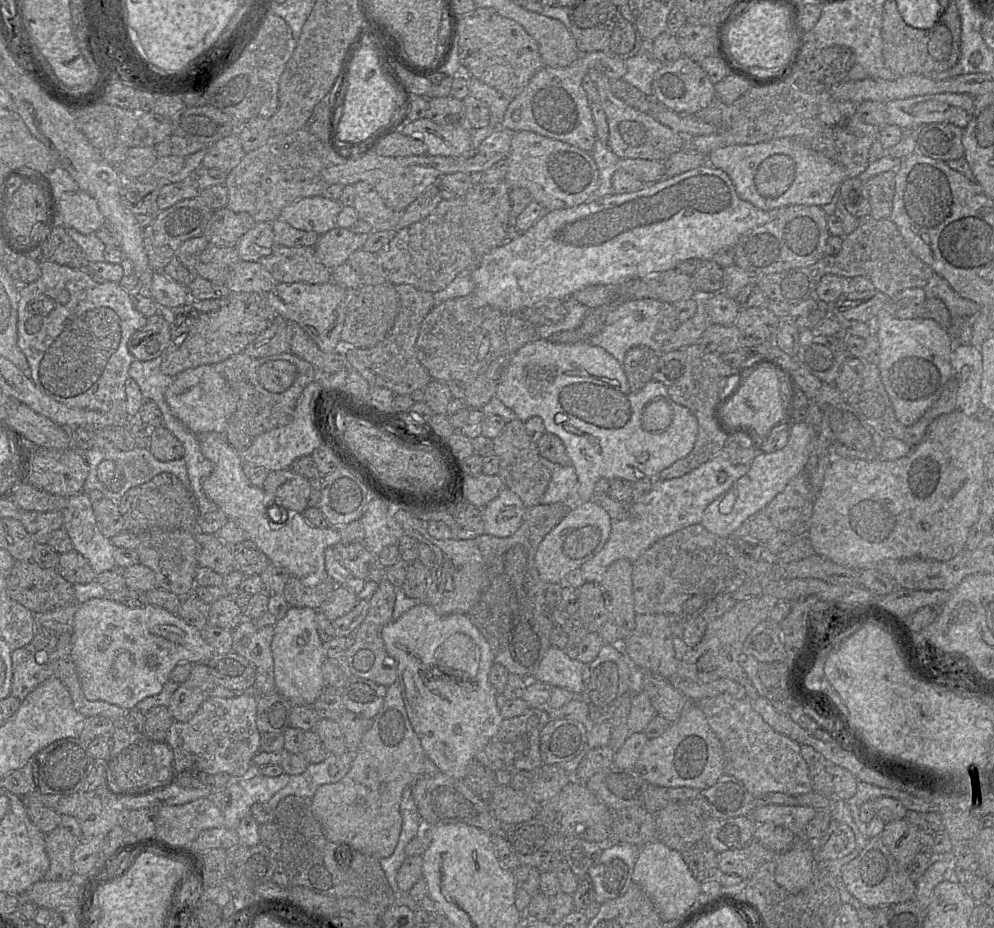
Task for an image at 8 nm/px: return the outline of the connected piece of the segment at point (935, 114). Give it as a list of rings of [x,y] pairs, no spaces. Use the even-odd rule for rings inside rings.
[[[934,93],[885,103],[887,124],[913,129],[928,123],[952,123],[965,128],[973,115],[974,97],[960,93]]]

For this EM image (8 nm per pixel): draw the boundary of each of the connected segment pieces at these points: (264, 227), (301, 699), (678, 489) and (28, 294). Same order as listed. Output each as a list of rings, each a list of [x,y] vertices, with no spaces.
[[[257,222],[237,242],[235,248],[242,261],[261,261],[275,247],[272,223]]]
[[[290,608],[274,626],[271,649],[276,693],[293,705],[312,707],[326,687],[322,674],[326,657],[316,626],[316,614],[317,610],[312,608]]]
[[[718,454],[700,465],[691,472],[667,480],[655,479],[652,490],[642,501],[632,503],[629,509],[629,516],[624,520],[611,519],[611,532],[608,541],[592,559],[588,560],[579,568],[585,582],[600,584],[607,568],[619,559],[627,559],[632,564],[642,554],[660,539],[694,524],[700,524],[702,514],[709,504],[724,494],[730,487],[750,469],[750,464],[732,464],[724,454]]]
[[[43,261],[40,266],[40,277],[19,287],[17,345],[28,361],[29,377],[41,392],[67,406],[127,415],[125,382],[134,360],[128,342],[147,323],[147,318],[133,307],[131,294],[119,283],[93,276],[86,269],[50,261]]]

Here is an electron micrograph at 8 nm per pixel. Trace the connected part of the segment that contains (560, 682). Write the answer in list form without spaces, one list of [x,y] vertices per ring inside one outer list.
[[[550,647],[541,661],[533,680],[547,683],[554,688],[564,688],[575,696],[583,691],[585,664],[569,658],[564,650]]]

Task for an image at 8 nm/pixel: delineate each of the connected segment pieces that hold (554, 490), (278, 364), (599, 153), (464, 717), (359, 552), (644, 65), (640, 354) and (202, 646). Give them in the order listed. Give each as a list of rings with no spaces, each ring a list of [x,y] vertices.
[[[540,456],[541,463],[550,471],[551,479],[540,504],[568,502],[573,495],[578,478],[572,465],[561,466]]]
[[[240,352],[213,366],[238,396],[236,410],[224,431],[227,441],[236,451],[245,451],[261,434],[288,424],[304,389],[320,380],[320,372],[315,366],[292,352],[262,358]]]
[[[597,139],[590,152],[599,170],[599,187],[589,201],[614,194],[612,177],[618,170],[619,157],[609,148],[608,144]]]
[[[420,601],[398,620],[388,623],[382,630],[382,637],[388,654],[396,662],[398,684],[407,715],[425,756],[439,772],[463,780],[468,765],[493,740],[504,720],[496,704],[498,694],[489,682],[494,664],[489,643],[467,614],[440,616],[425,601]]]
[[[362,542],[342,544],[333,547],[340,563],[351,573],[352,577],[367,580],[370,568],[377,558]]]
[[[638,53],[624,62],[627,72],[622,79],[653,98],[653,78],[663,64],[657,59],[649,59]]]
[[[636,346],[627,351],[623,369],[631,392],[641,390],[652,380],[660,354],[646,346]]]
[[[92,598],[82,604],[78,604],[78,607],[77,607],[77,610],[76,610],[76,613],[74,615],[74,622],[73,622],[73,633],[72,633],[72,660],[74,662],[74,665],[75,665],[75,668],[76,668],[76,671],[77,671],[77,674],[78,674],[78,677],[79,677],[79,680],[80,680],[80,684],[81,684],[81,688],[82,688],[82,691],[83,691],[83,694],[85,696],[85,698],[89,701],[104,701],[104,702],[107,702],[107,703],[110,703],[110,704],[113,704],[113,705],[117,705],[119,706],[120,708],[128,711],[130,709],[133,709],[136,707],[136,705],[148,698],[148,697],[151,697],[151,696],[155,696],[155,695],[158,695],[164,685],[169,681],[169,675],[171,673],[171,671],[180,663],[184,663],[184,662],[190,662],[192,664],[197,664],[197,663],[207,663],[211,658],[213,658],[214,655],[218,655],[218,654],[214,654],[214,649],[203,639],[202,637],[202,633],[200,630],[198,630],[197,628],[187,624],[182,618],[180,618],[177,614],[172,614],[170,612],[168,612],[167,610],[161,608],[161,607],[158,607],[158,606],[155,606],[155,605],[152,605],[152,604],[148,604],[147,606],[143,607],[143,608],[130,608],[130,607],[127,607],[121,603],[118,603],[118,602],[115,602],[111,599],[108,599],[108,598]]]

